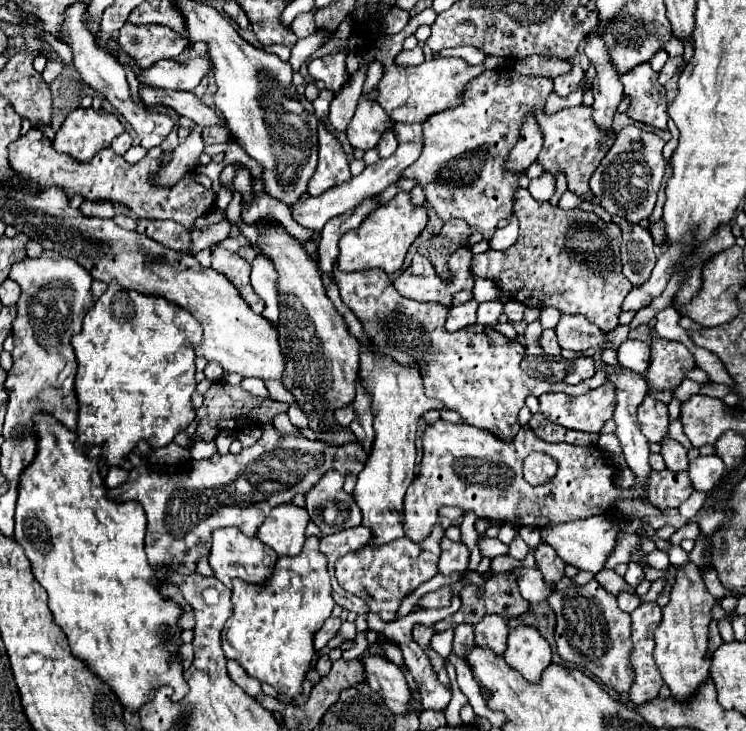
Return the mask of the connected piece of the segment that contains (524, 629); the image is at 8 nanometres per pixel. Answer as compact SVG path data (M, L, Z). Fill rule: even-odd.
M517 626L509 632L505 662L519 670L529 682L537 682L541 672L551 664L549 642L539 634L535 626Z

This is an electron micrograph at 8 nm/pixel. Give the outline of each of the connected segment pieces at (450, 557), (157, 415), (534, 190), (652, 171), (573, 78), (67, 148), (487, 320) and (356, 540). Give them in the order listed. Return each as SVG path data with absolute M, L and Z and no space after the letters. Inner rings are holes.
M447 536L441 538L439 572L449 576L453 572L465 572L469 568L469 550L461 542L453 542Z
M113 280L107 292L85 314L81 332L71 338L71 346L79 362L75 376L79 444L103 444L103 460L111 466L119 466L139 440L147 440L151 448L167 446L179 430L195 420L191 394L195 390L195 344L199 342L203 342L203 328L185 308L165 300L163 296L127 290Z
M544 173L539 178L530 181L528 190L535 200L549 201L555 192L555 181L550 174Z
M623 126L621 132L617 132L617 140L615 144L611 146L611 150L607 152L607 156L601 160L601 164L597 166L595 174L591 176L589 180L589 186L591 186L591 192L593 194L601 194L601 206L615 218L623 218L631 224L637 224L641 222L643 218L649 218L649 214L653 212L655 208L655 202L657 202L657 192L661 188L661 182L663 182L663 176L665 176L665 158L663 158L663 146L665 146L665 140L659 138L657 134L649 132L649 130L643 130L639 126Z
M575 64L569 74L563 74L563 76L557 76L555 78L555 88L553 90L559 96L569 96L571 92L575 92L579 88L579 82L583 80L583 76L585 76L583 68L579 64Z
M93 108L73 110L59 132L55 134L53 148L69 154L77 162L89 162L97 152L111 146L113 138L125 132L125 126L111 112L95 112Z
M483 302L479 304L479 310L477 310L477 322L483 326L495 326L501 312L503 312L501 302Z
M365 526L347 528L347 530L341 530L341 532L321 538L321 552L327 554L331 576L335 572L335 562L345 554L363 548L365 540L369 540L369 528L365 528Z

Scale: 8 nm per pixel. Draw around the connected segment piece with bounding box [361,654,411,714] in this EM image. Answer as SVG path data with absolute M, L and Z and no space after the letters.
M369 654L361 660L369 686L383 698L393 714L405 714L411 690L397 664L379 654Z

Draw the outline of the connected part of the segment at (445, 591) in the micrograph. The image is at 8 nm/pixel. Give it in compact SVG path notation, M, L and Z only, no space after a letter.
M451 584L449 586L443 586L435 592L429 592L425 594L419 604L425 606L425 608L443 608L443 606L449 606L451 604L451 598L453 598L453 590L451 590Z

